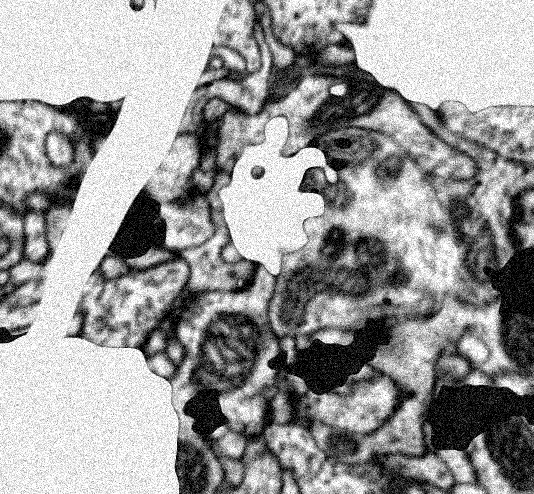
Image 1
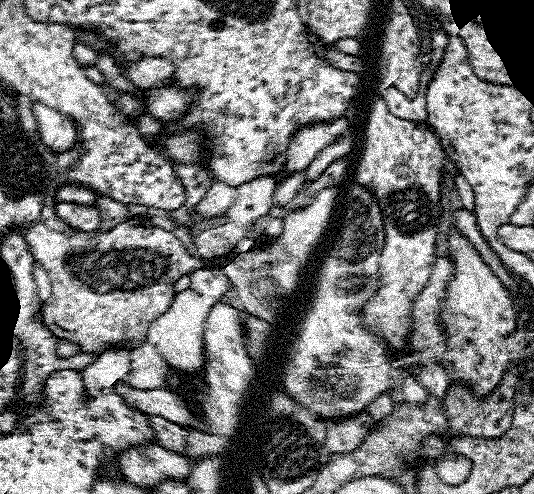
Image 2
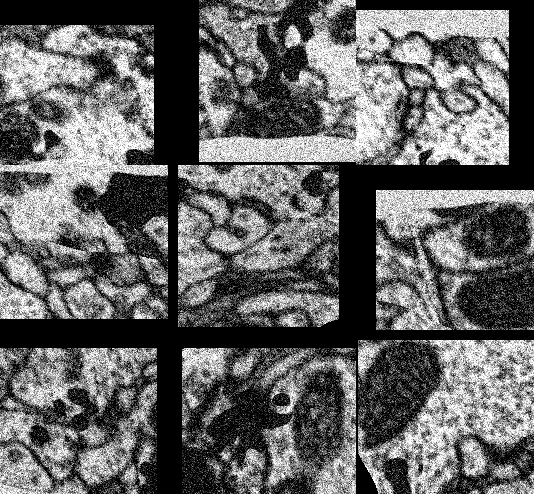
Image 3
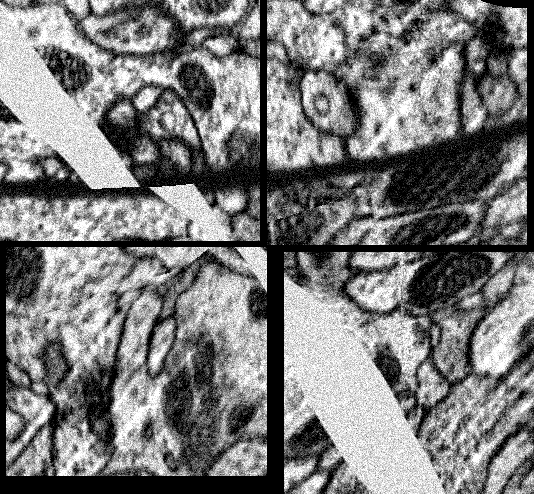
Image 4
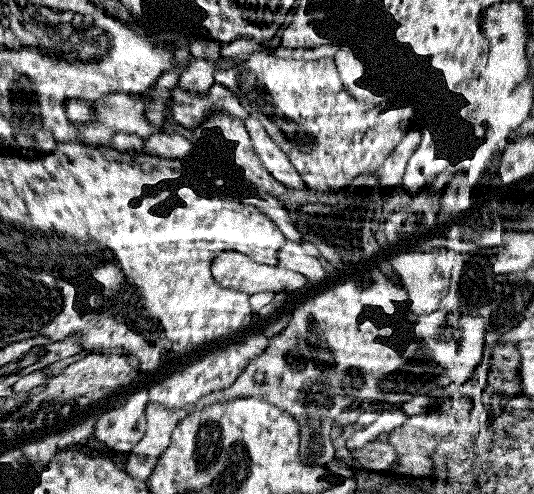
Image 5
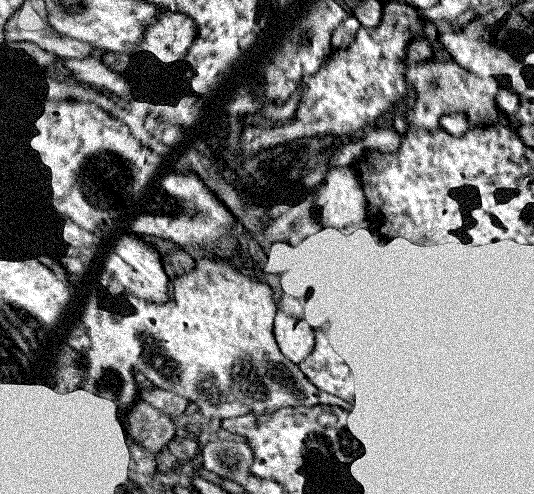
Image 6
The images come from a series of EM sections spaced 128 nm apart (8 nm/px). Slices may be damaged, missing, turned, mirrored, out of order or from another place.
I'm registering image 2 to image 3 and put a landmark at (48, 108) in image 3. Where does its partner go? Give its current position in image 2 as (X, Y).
(375, 275)

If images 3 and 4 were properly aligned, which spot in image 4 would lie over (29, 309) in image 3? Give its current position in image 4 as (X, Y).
(153, 222)

